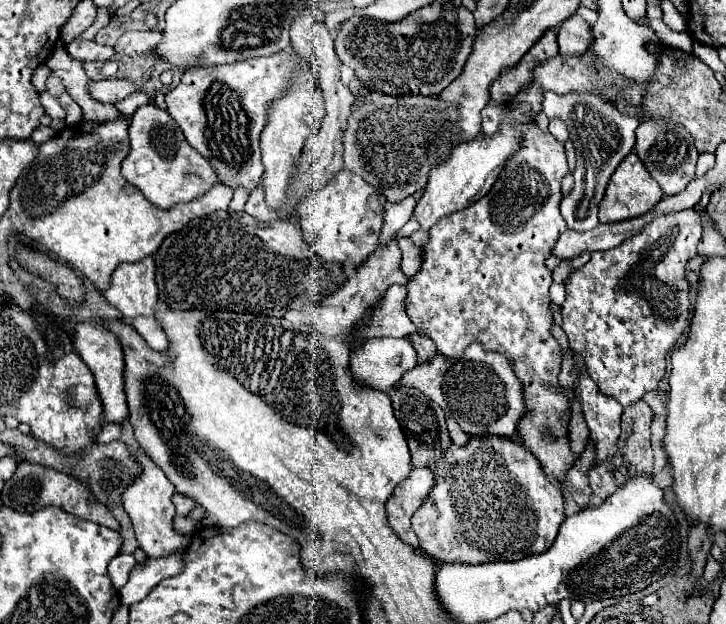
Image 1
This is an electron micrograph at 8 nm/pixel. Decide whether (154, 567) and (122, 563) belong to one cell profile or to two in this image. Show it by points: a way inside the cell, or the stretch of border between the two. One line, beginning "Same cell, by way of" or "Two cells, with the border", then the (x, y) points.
Two cells, with the border (118, 591), (127, 583), (129, 572), (133, 569), (133, 566), (135, 566), (136, 563)

